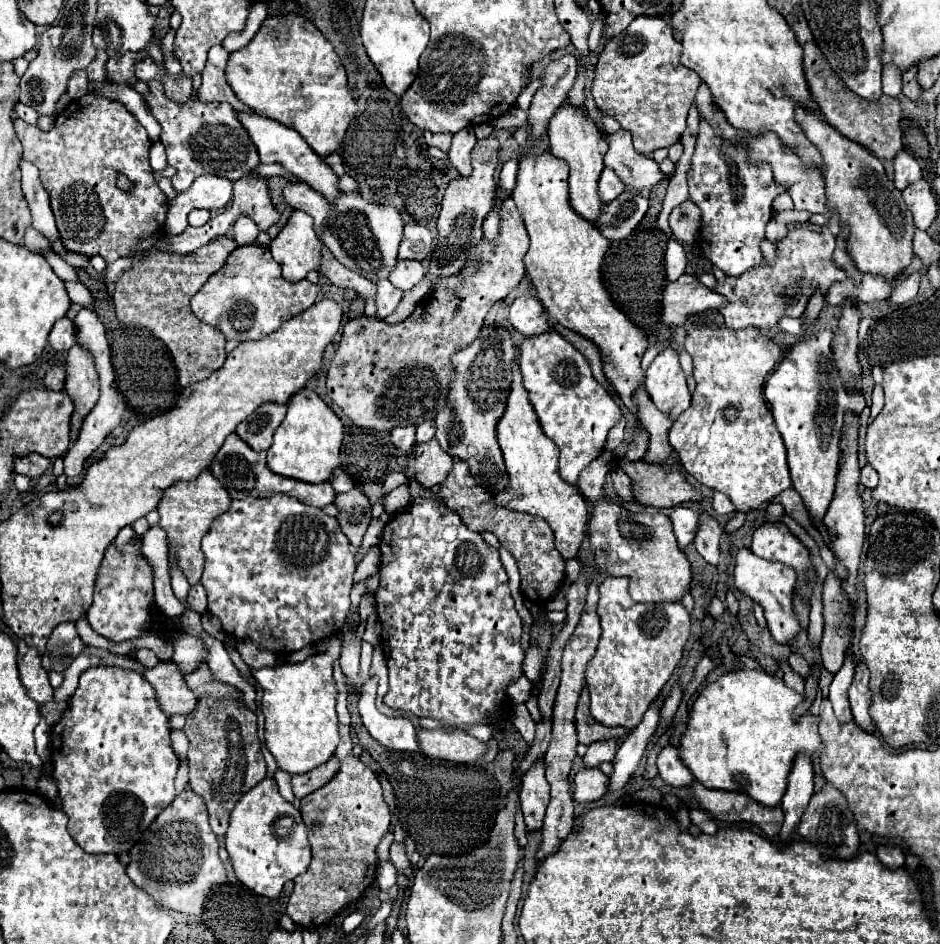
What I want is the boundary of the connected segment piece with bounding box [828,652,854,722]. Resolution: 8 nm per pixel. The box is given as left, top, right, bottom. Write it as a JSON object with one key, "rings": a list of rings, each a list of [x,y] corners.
{"rings":[[[846,652],[846,660],[844,666],[836,672],[832,684],[830,684],[830,702],[834,708],[834,714],[838,718],[838,722],[852,722],[852,712],[850,712],[850,702],[848,702],[848,686],[852,682],[854,676],[854,664],[850,662],[850,652]]]}

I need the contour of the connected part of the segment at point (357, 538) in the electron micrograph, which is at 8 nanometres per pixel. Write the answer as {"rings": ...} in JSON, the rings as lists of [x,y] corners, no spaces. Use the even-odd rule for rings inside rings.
{"rings":[[[354,488],[346,494],[336,494],[334,506],[338,508],[336,520],[342,528],[342,532],[346,534],[350,544],[358,548],[362,544],[362,536],[370,524],[368,496],[362,490]]]}

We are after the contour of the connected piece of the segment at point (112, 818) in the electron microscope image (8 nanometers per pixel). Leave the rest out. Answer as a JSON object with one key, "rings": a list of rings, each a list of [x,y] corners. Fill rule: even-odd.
{"rings":[[[98,666],[98,668],[88,668],[86,672],[82,672],[80,676],[80,684],[74,692],[74,696],[68,702],[68,708],[64,712],[64,716],[60,718],[58,724],[52,726],[52,760],[54,760],[54,776],[56,776],[56,784],[58,784],[58,792],[60,792],[60,800],[62,800],[62,810],[68,814],[68,832],[72,836],[72,840],[84,848],[86,852],[92,854],[122,854],[128,852],[134,842],[140,838],[140,834],[150,826],[150,822],[166,808],[172,804],[172,800],[176,798],[176,790],[174,790],[174,778],[176,778],[176,770],[178,770],[178,758],[172,750],[172,742],[170,742],[170,726],[168,726],[168,716],[158,708],[158,702],[154,698],[154,688],[144,680],[142,674],[134,672],[134,670],[126,670],[126,668],[116,668],[116,666]]]}

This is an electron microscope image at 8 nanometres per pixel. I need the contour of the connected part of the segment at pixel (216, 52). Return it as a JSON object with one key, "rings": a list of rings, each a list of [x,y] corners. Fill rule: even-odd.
{"rings":[[[216,44],[208,52],[208,62],[202,72],[202,86],[198,88],[196,96],[200,102],[230,102],[236,112],[250,112],[250,108],[238,100],[226,80],[228,56],[230,52],[222,44]]]}

